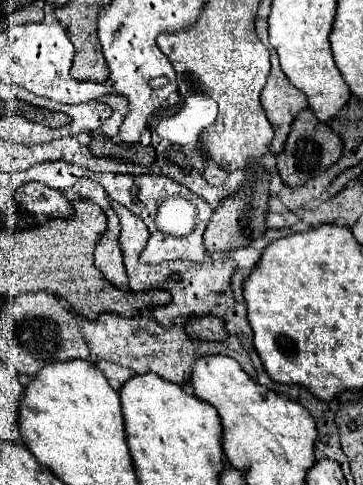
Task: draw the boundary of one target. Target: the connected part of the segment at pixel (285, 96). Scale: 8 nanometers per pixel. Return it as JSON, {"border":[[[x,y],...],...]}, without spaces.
{"border":[[[268,47],[268,49],[272,53],[272,71],[270,71],[268,81],[262,89],[260,101],[262,101],[262,107],[264,107],[270,123],[274,125],[274,131],[276,131],[276,135],[270,143],[270,151],[276,155],[282,151],[282,145],[290,133],[292,121],[296,119],[298,111],[308,107],[308,99],[300,89],[292,87],[292,83],[288,81],[288,77],[280,69],[278,55],[276,55],[274,47]]]}

